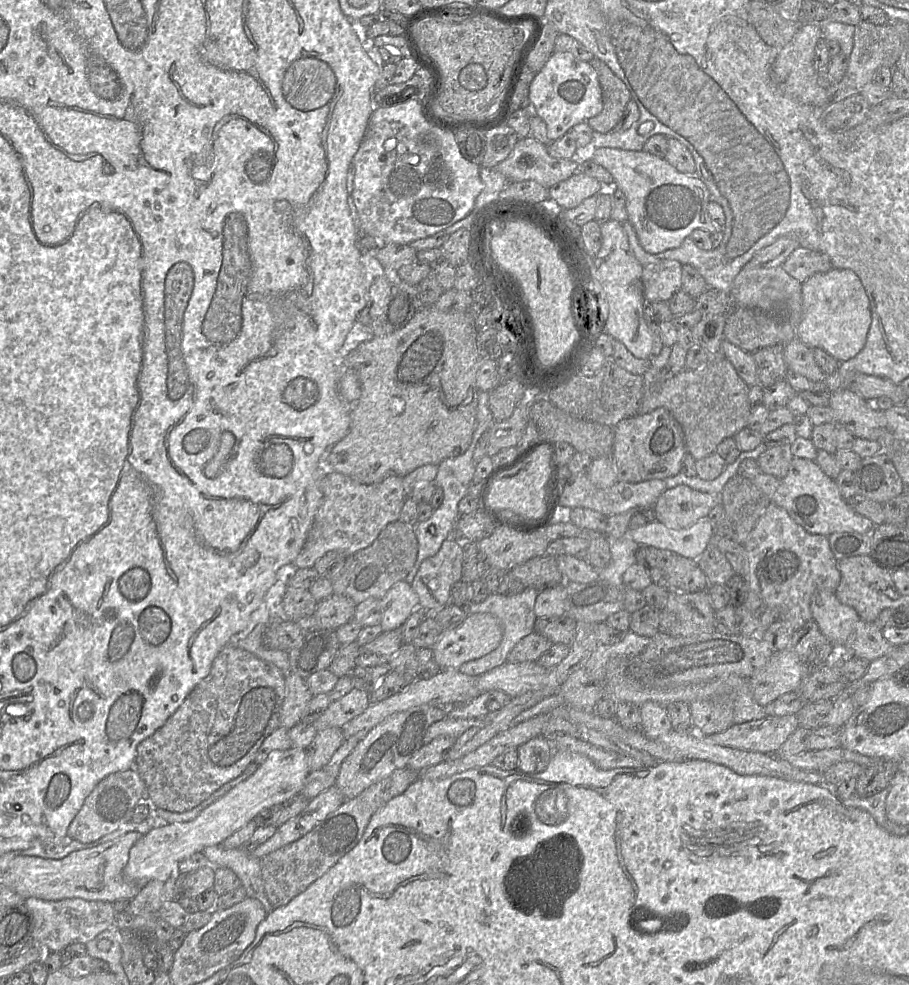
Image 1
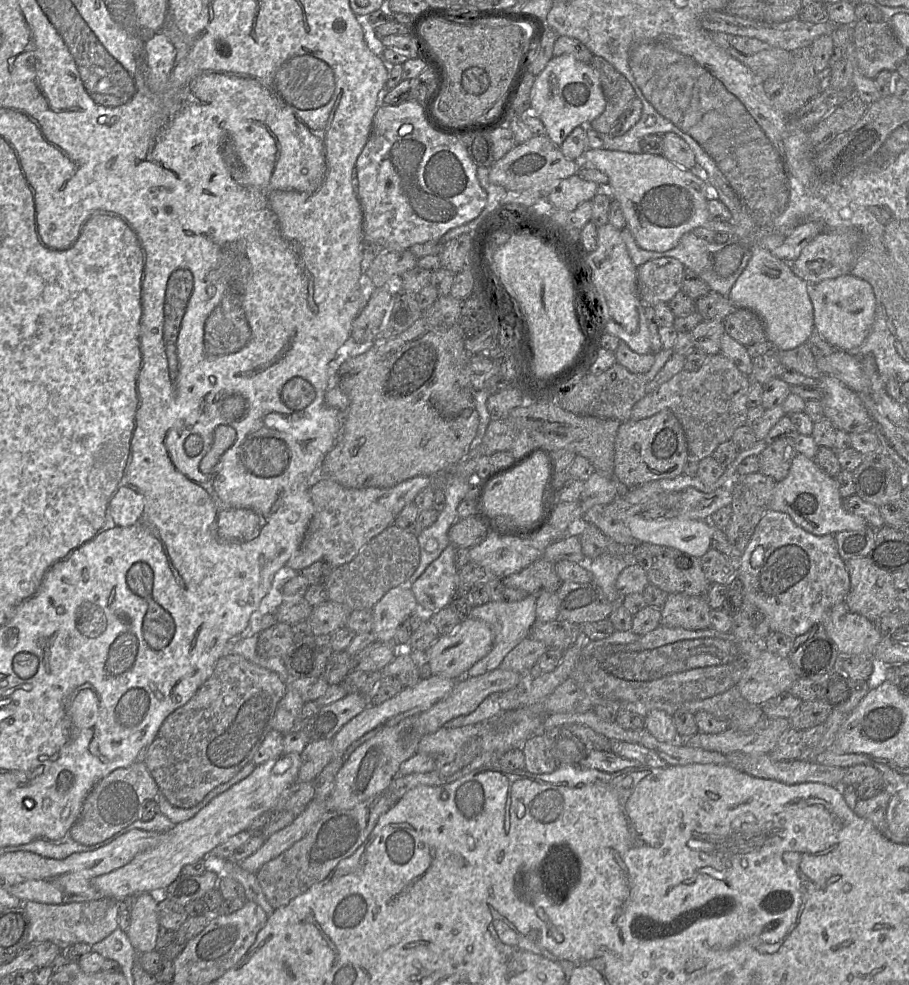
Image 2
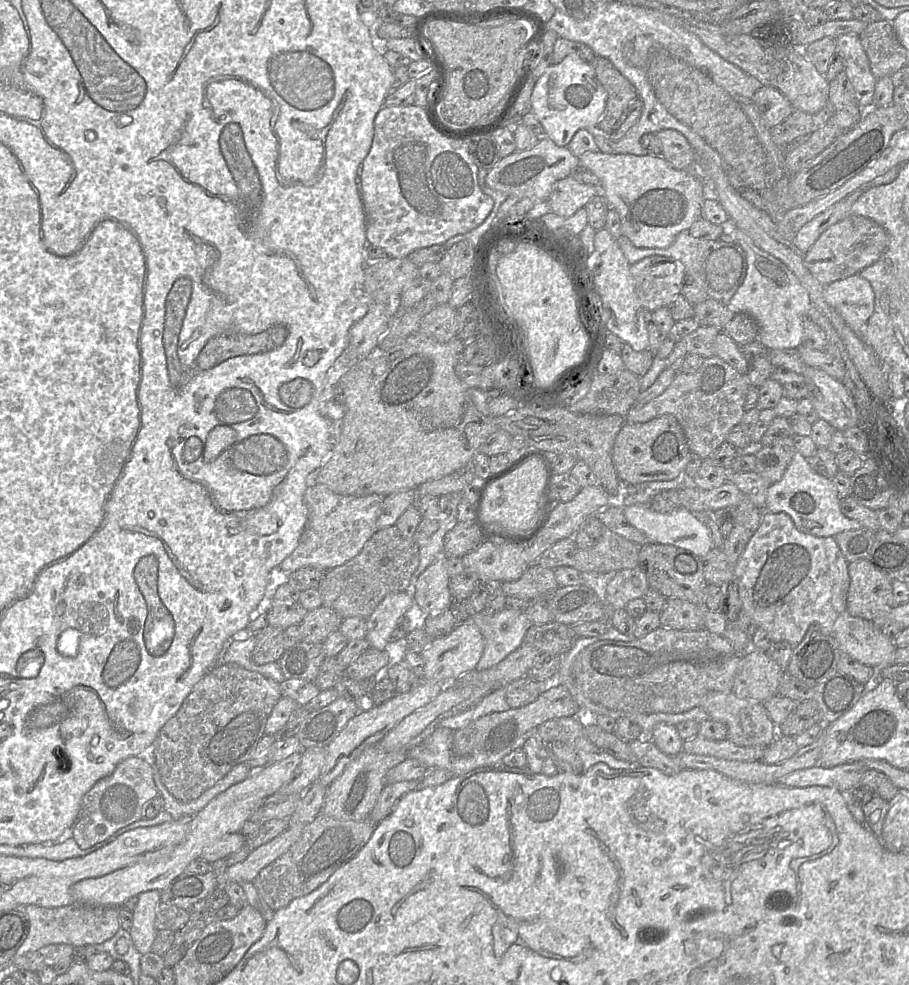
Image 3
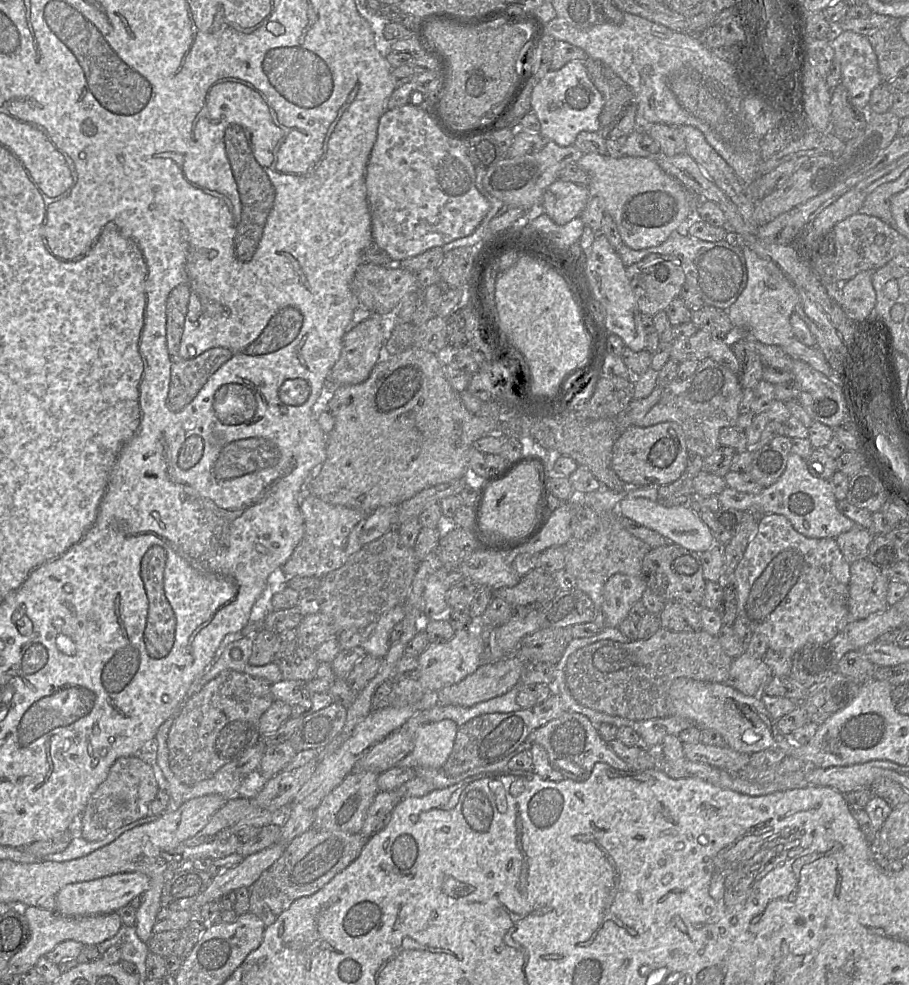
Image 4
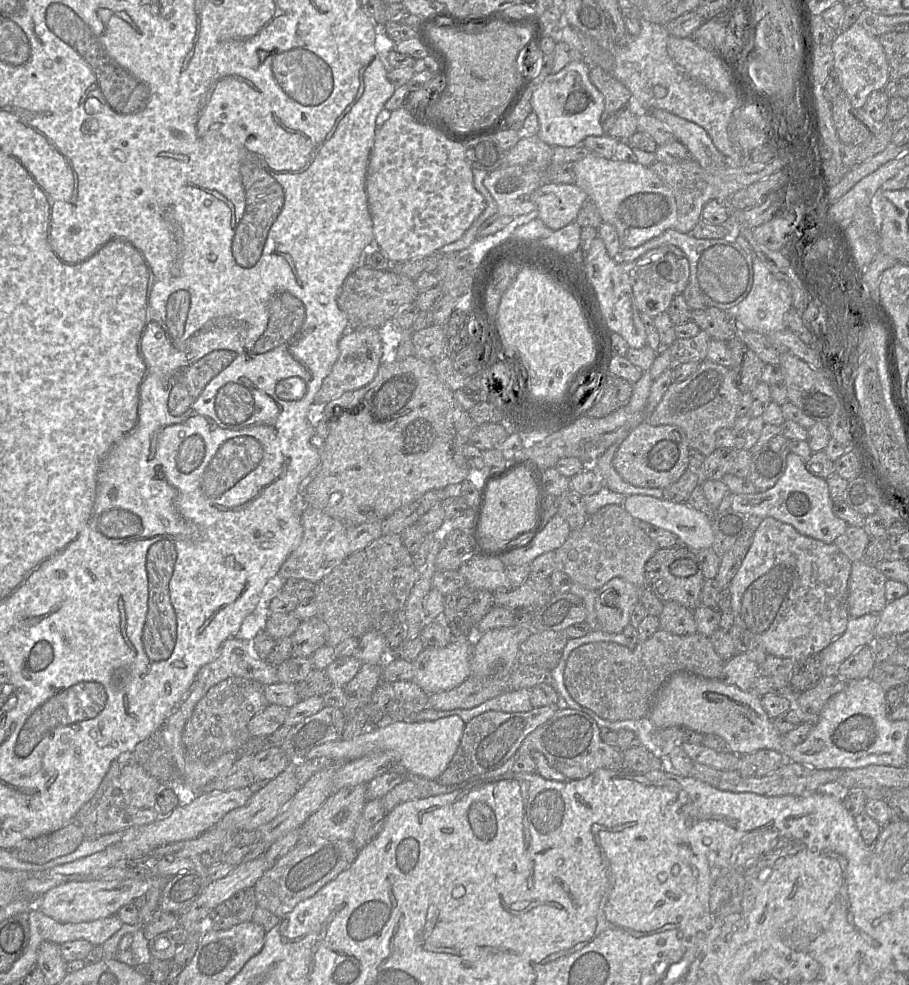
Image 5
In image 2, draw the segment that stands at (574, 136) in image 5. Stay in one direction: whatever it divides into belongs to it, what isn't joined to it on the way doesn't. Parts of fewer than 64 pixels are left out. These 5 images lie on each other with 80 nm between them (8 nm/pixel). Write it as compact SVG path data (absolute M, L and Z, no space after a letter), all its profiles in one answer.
M573 55L553 57L535 78L531 89L532 113L544 124L546 135L560 146L578 126L588 126L605 110L606 101L600 79L590 63L583 63Z

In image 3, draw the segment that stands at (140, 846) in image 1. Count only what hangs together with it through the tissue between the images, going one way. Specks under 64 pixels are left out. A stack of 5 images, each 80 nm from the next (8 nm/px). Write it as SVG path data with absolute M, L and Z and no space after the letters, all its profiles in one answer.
M297 752L281 761L269 763L244 781L218 794L190 819L190 828L185 839L175 847L169 857L154 863L138 863L102 877L87 878L75 883L73 885L73 893L77 899L75 904L120 907L129 898L143 892L164 890L193 860L201 858L205 847L226 835L240 832L252 814L290 780L301 760L302 753Z

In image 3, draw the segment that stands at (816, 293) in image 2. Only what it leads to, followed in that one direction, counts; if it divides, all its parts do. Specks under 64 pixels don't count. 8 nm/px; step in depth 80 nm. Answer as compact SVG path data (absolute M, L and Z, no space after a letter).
M858 273L824 285L824 299L856 333L861 333L874 312L874 291Z

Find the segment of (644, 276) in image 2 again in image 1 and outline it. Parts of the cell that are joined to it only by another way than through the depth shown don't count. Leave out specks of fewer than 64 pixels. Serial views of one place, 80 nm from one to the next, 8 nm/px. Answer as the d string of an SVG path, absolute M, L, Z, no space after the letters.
M668 259L649 263L643 267L642 285L646 302L668 302L681 290L682 264Z

